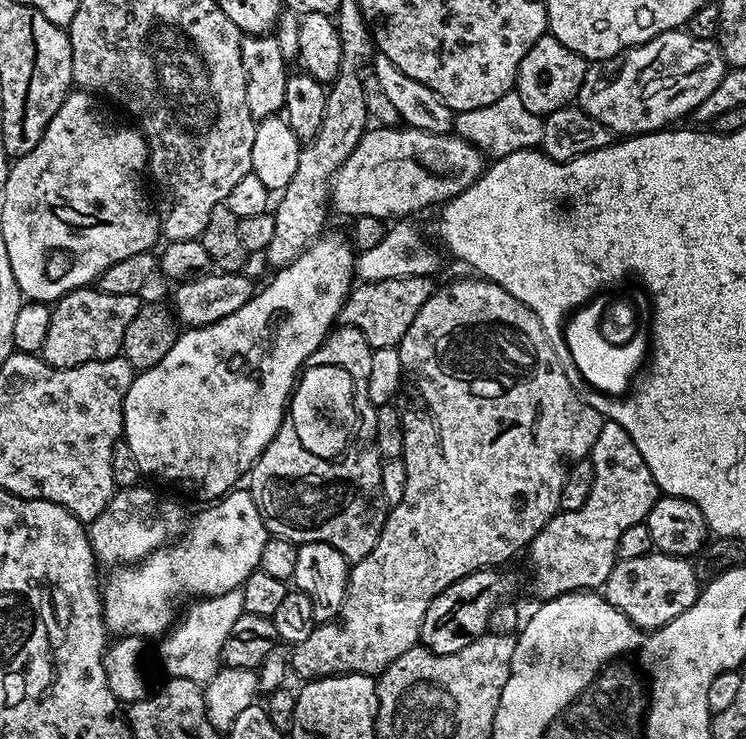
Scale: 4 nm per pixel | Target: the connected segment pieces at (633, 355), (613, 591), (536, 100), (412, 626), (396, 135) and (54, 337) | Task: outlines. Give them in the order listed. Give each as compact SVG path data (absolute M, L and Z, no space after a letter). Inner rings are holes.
M591 306L576 309L565 321L563 343L567 348L565 349L567 355L574 358L574 370L577 375L583 377L589 385L605 395L620 396L629 389L634 378L632 374L639 365L640 367L643 365L650 340L644 331L644 333L638 332L630 337L625 344L616 344L604 336L602 318L604 322L603 312L601 314L598 309L591 308ZM576 344L581 344L580 352Z
M653 550L642 558L617 560L606 578L602 595L630 623L641 630L651 630L666 626L666 622L678 618L678 614L694 606L701 587L691 559Z
M545 34L530 46L526 58L518 66L515 92L522 98L522 106L533 112L535 116L543 117L549 112L571 105L579 97L580 87L584 81L586 61L574 50L562 46L556 37Z
M472 278L476 280L456 280L453 284L444 284L435 289L430 299L422 306L422 310L418 310L418 314L414 318L414 322L410 322L410 330L406 330L406 334L400 339L398 345L398 363L402 373L402 400L404 396L404 404L400 408L400 417L402 418L402 426L404 427L404 455L402 457L406 466L406 491L402 494L402 502L391 505L390 511L385 515L384 525L382 526L382 534L378 538L378 542L374 546L374 550L370 550L370 554L366 554L366 558L355 561L351 565L348 574L348 589L344 595L344 601L340 607L340 614L334 620L328 621L326 624L316 624L312 629L310 638L306 638L306 642L295 645L292 653L291 671L296 672L301 676L301 681L307 682L310 680L319 680L321 676L343 676L349 672L362 672L365 674L379 674L384 671L386 666L390 666L390 662L394 662L394 658L402 658L402 654L406 654L406 650L417 647L420 639L420 627L422 626L422 618L426 614L426 610L430 606L430 602L438 595L442 594L442 590L446 590L454 582L458 582L462 578L466 578L471 572L478 572L481 568L490 568L493 566L504 566L504 563L511 558L515 552L523 553L531 544L533 538L542 530L542 526L546 526L546 522L550 522L550 518L555 516L560 507L560 495L562 494L562 482L566 482L566 474L571 465L585 459L591 453L594 442L598 438L598 434L602 430L605 417L600 415L598 410L594 410L594 406L587 404L581 396L575 392L568 381L569 373L566 371L561 357L556 357L553 341L546 338L546 330L542 330L542 322L538 322L538 318L532 313L527 306L522 302L518 302L518 298L514 298L514 294L510 294L502 286L498 286L494 282L483 278Z
M407 126L397 127L369 127L359 139L346 162L339 167L332 180L330 189L331 207L348 216L378 217L383 220L392 218L406 218L418 210L428 206L447 203L463 189L476 183L484 169L484 156L472 144L466 142L456 133L434 134L430 131L420 131Z
M96 286L68 292L55 301L50 330L46 330L46 342L39 355L55 368L73 368L86 362L108 360L111 356L121 355L120 347L126 334L126 326L130 326L141 305L139 295L106 294Z

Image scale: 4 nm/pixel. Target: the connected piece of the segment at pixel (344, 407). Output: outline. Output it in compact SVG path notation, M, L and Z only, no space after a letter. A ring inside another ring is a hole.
M307 365L293 387L289 403L294 405L294 427L302 442L318 454L334 454L342 446L352 422L352 379L342 367L336 365Z

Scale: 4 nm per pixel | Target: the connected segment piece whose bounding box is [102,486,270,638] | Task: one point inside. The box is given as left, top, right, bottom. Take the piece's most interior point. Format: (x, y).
(221, 547)

